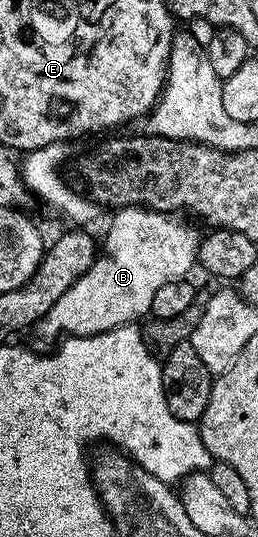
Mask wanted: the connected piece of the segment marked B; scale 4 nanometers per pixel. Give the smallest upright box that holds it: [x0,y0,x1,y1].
[34,208,201,345]

